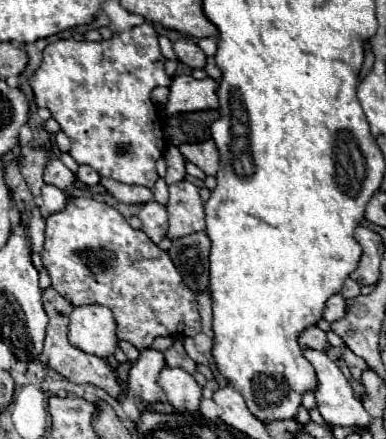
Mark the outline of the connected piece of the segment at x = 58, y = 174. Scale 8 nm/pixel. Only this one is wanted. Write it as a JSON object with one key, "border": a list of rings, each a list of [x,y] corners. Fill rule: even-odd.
{"border":[[[51,159],[45,167],[45,183],[55,185],[59,189],[67,189],[75,183],[75,175],[59,159]]]}

